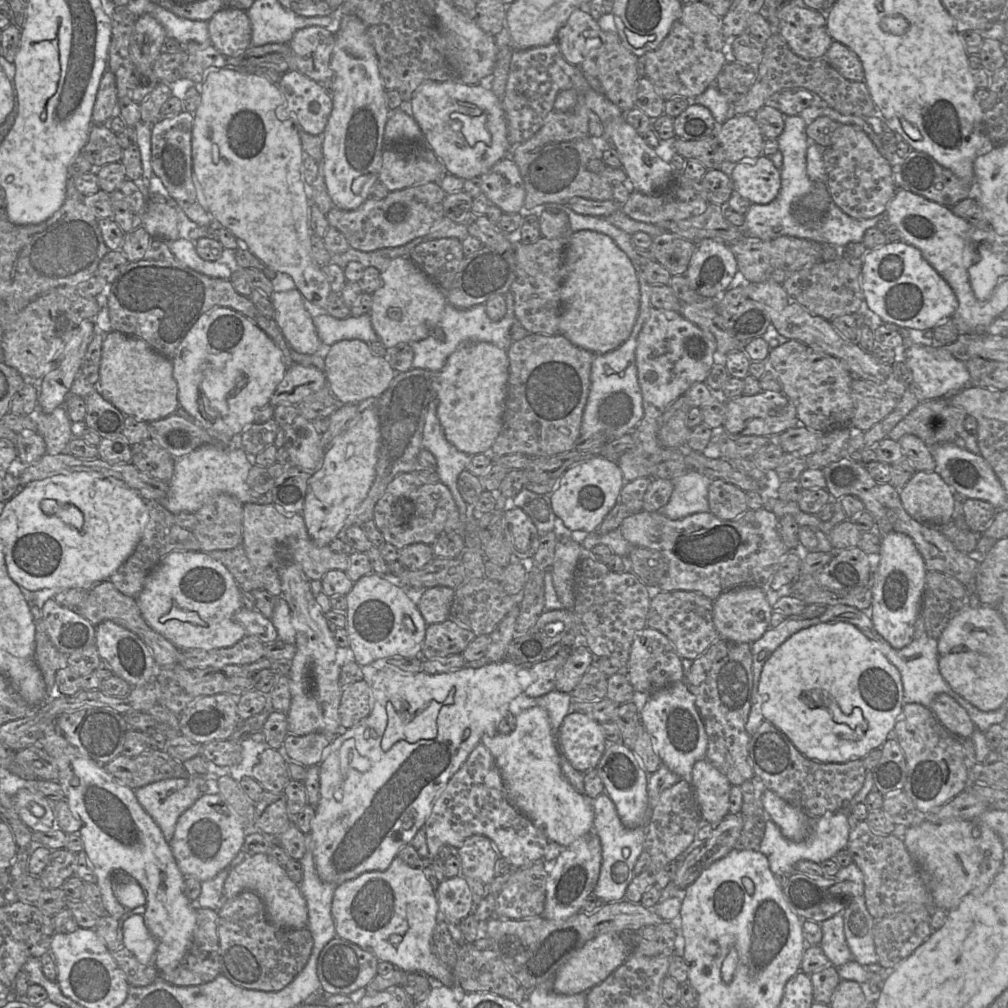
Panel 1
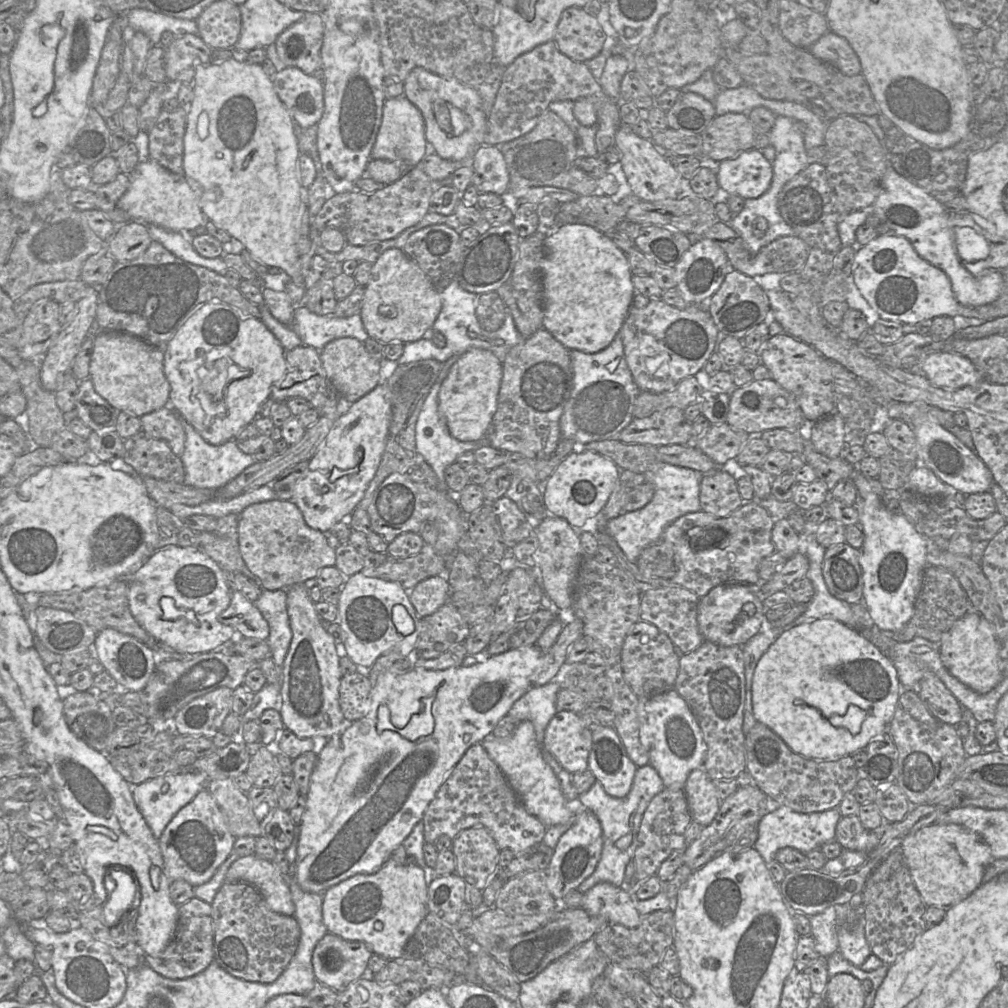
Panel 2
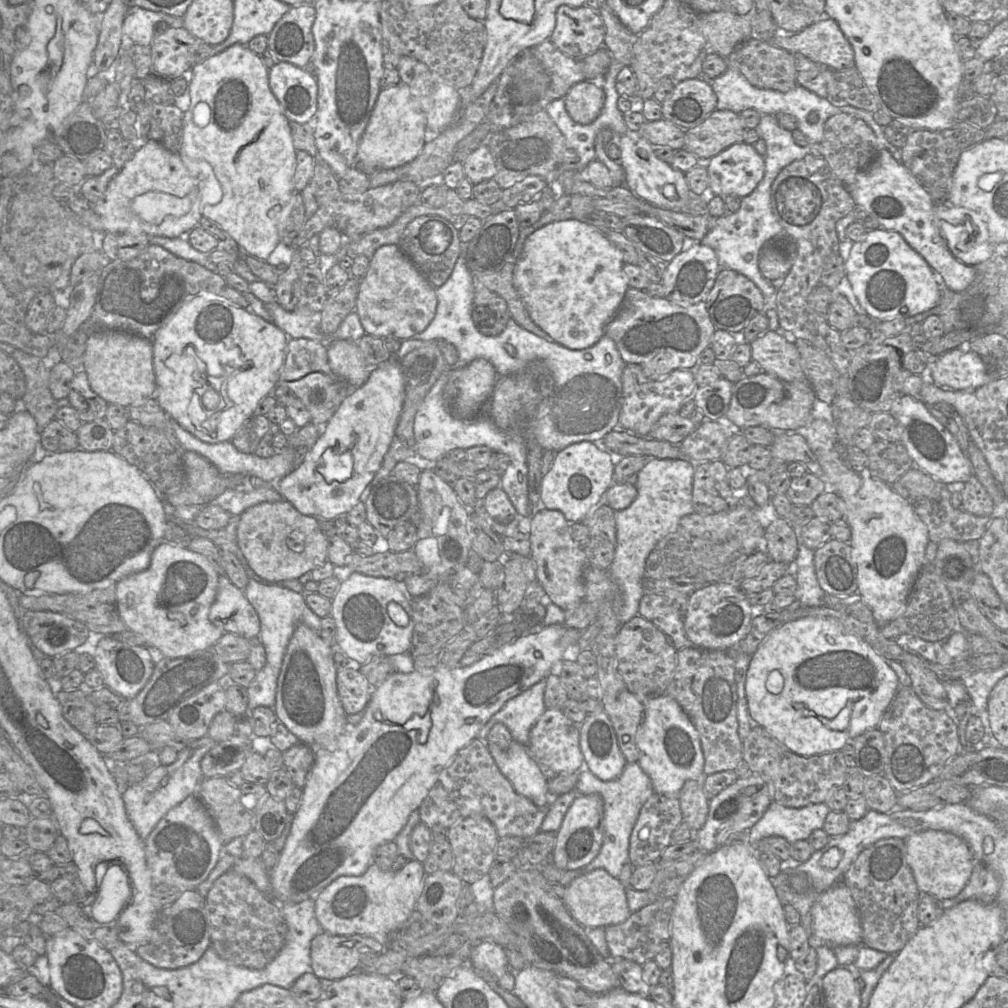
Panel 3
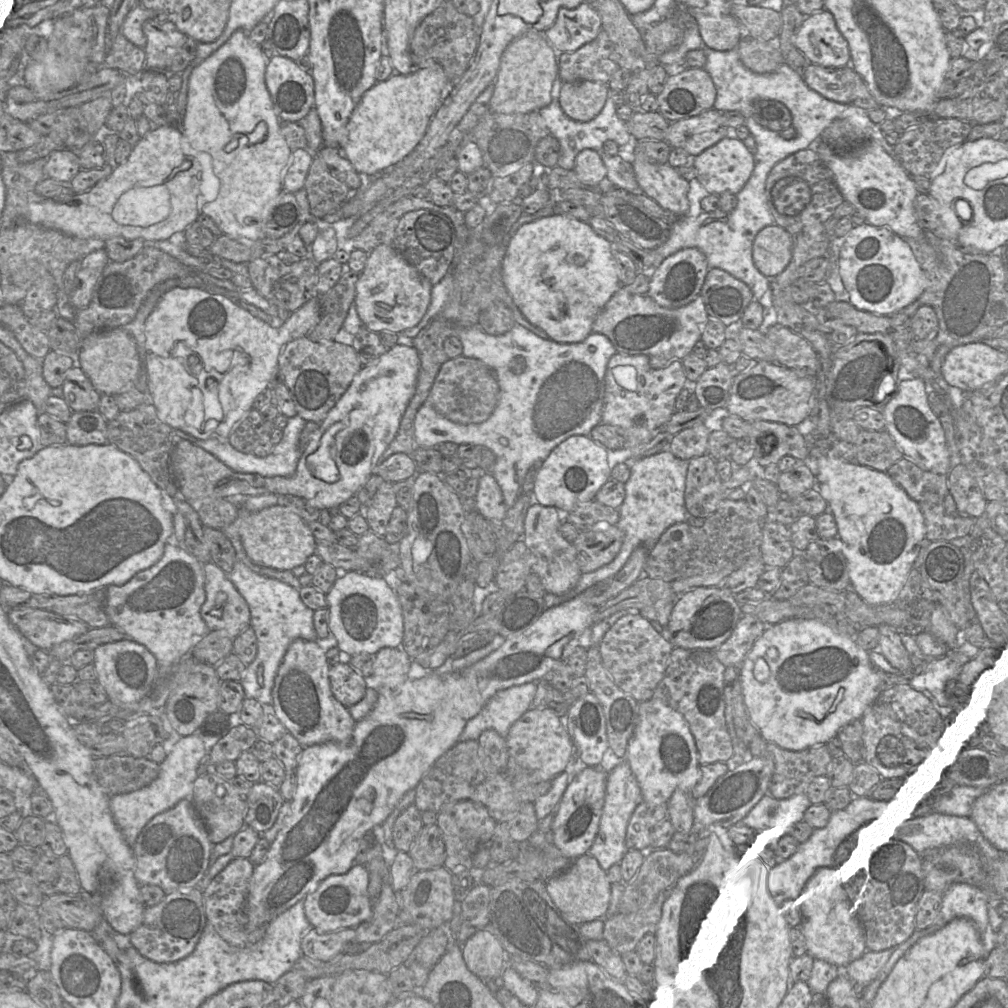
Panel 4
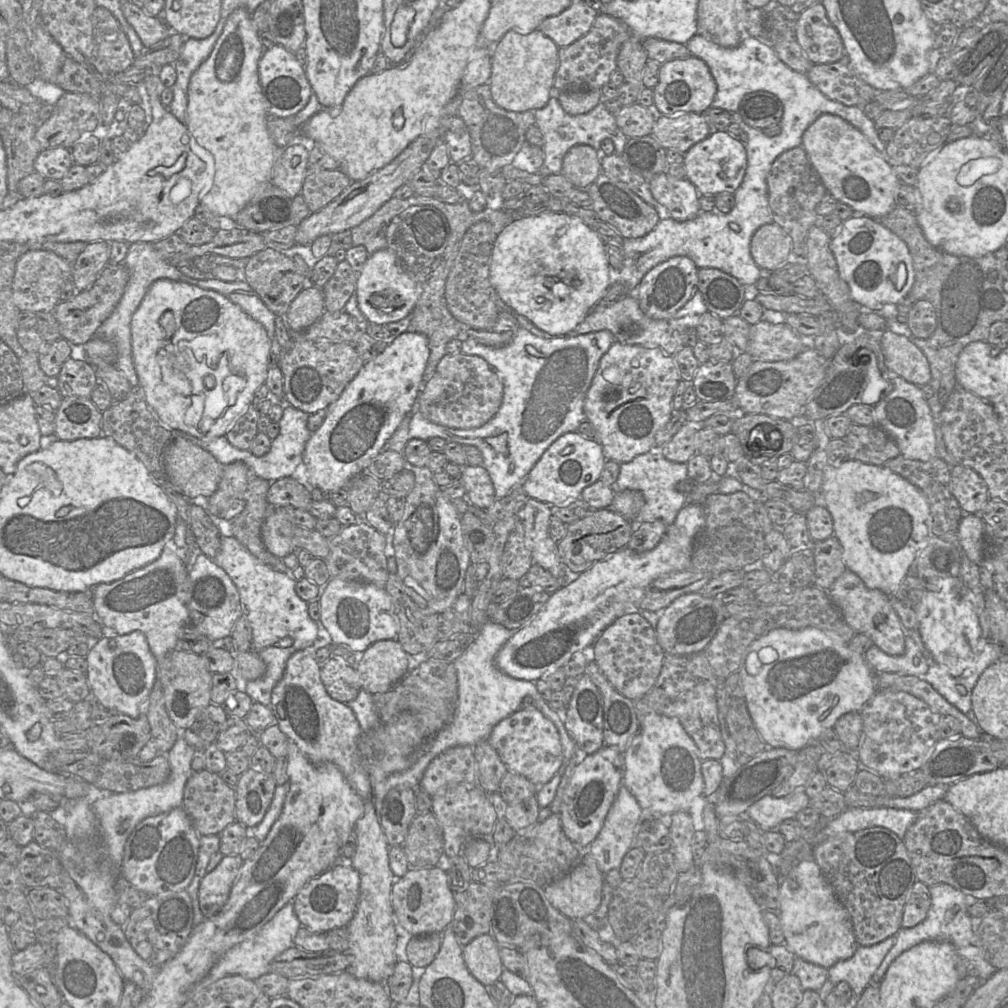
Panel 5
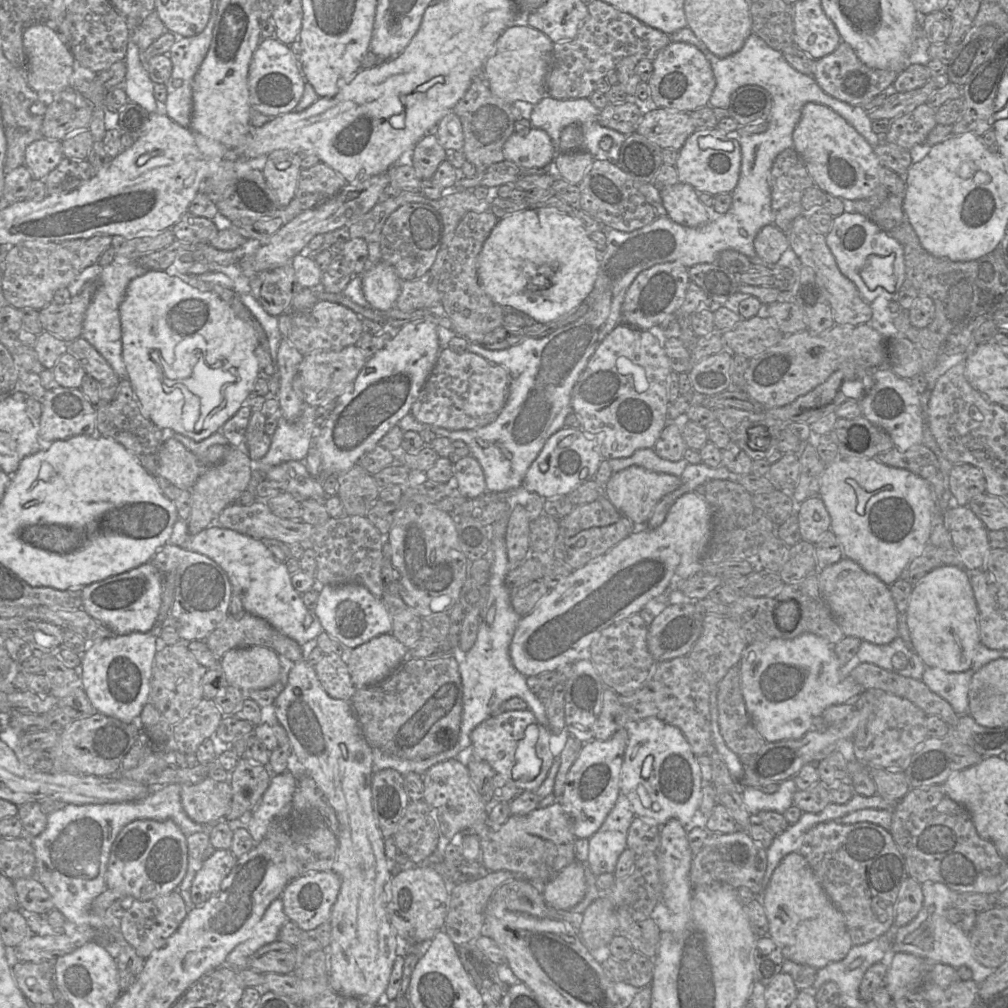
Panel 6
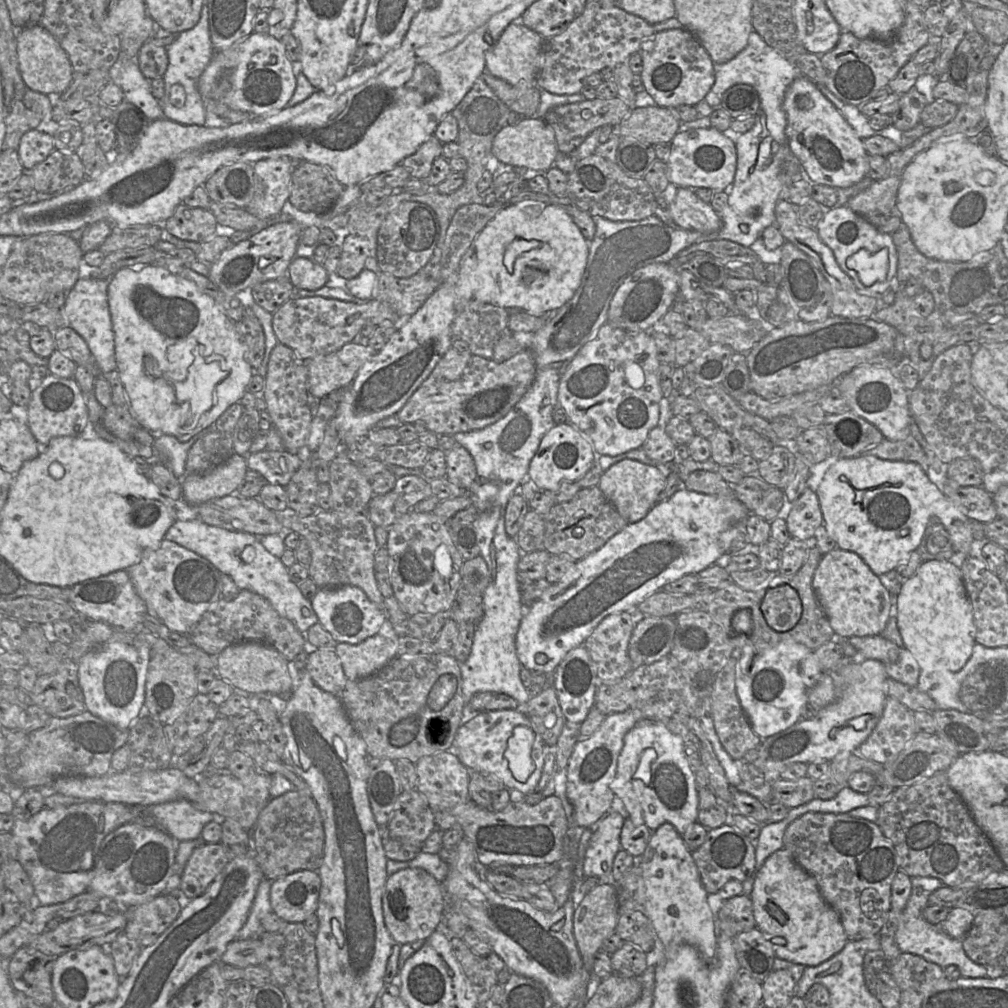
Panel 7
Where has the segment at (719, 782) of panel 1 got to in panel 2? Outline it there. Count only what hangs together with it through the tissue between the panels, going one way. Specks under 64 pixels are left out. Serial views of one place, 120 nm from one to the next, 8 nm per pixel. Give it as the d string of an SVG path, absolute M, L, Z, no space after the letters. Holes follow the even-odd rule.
M703 768L689 774L684 793L692 820L703 827L710 825L719 811L721 800L714 781Z

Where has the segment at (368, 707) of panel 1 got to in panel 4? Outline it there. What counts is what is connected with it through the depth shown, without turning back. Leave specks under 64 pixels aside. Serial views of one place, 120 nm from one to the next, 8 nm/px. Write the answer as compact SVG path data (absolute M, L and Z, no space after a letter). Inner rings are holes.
M347 662L330 666L329 680L334 697L346 708L358 703L365 696L370 680Z

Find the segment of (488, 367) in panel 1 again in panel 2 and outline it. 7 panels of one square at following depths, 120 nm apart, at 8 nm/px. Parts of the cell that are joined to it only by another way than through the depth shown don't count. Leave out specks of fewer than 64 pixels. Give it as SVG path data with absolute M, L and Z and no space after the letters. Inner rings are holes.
M471 348L459 356L438 396L439 412L445 418L452 437L462 442L485 438L497 410L502 375L502 362L489 350Z

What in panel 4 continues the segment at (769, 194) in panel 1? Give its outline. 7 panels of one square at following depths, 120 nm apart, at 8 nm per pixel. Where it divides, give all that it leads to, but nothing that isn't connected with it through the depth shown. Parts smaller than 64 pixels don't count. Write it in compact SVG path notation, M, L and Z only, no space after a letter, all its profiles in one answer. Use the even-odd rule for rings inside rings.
M725 137L715 145L691 159L696 179L711 195L731 193L737 195L749 180L754 169L754 155L738 138Z

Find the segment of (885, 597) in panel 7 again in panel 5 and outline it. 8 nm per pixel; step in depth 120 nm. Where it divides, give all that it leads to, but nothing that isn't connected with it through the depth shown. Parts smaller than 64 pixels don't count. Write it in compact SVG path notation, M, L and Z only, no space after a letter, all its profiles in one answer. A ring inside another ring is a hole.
M846 569L826 591L856 634L865 634L884 653L899 656L905 652L904 627L890 603L890 597L878 589L869 589L852 571Z

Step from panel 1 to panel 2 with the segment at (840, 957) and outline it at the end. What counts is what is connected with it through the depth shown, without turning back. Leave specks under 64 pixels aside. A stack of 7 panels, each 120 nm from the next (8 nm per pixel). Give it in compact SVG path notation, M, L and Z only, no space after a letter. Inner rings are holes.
M829 907L820 914L809 917L811 936L815 941L815 950L822 957L829 957L839 950L837 913L835 907Z

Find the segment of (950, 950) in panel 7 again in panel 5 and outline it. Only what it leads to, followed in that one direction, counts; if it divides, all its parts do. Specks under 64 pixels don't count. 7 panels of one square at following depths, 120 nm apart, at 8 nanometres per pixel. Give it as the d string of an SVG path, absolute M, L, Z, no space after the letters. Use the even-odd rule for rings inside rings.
M946 883L929 886L931 894L931 907L926 918L912 928L902 927L895 935L895 943L886 954L881 964L872 976L873 983L880 983L890 964L904 951L926 941L944 941L951 943L960 958L971 962L981 981L987 980L997 969L987 961L983 955L977 933L973 929L971 917L967 910L969 906L984 900L964 894L960 890Z

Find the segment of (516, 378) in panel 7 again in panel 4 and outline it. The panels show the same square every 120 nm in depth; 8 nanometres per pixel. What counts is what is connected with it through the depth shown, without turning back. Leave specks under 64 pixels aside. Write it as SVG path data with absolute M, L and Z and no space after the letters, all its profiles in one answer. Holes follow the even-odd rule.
M460 355L442 364L427 401L447 419L461 424L487 420L499 399L499 385L493 371L482 361Z

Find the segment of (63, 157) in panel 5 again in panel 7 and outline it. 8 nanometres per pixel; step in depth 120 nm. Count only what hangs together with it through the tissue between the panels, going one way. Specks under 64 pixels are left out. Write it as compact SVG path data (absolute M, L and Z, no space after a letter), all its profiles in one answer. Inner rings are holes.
M50 127L31 129L24 133L17 148L25 171L44 161L55 149Z

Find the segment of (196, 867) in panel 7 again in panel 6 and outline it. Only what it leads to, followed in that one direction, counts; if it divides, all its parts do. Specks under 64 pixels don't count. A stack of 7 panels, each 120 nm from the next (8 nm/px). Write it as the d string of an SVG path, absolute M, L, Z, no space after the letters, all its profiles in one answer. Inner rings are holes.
M216 849L214 853L203 861L191 885L192 902L203 905L220 889L221 882L235 866L237 858L227 849Z

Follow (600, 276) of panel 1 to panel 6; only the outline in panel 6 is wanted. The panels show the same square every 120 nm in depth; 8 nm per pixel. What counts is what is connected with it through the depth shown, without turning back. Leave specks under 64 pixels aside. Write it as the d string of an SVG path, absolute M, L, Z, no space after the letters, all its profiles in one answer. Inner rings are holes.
M554 208L527 209L498 220L478 256L478 277L486 294L500 306L512 306L538 323L573 312L593 289L599 268L598 250L578 219Z

